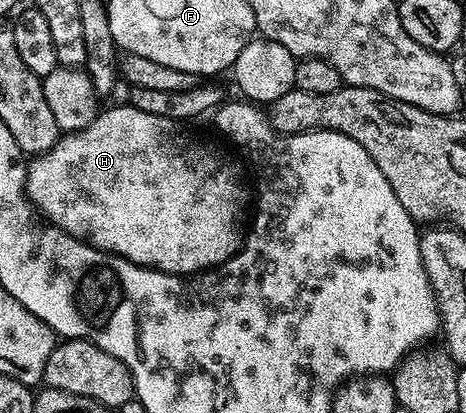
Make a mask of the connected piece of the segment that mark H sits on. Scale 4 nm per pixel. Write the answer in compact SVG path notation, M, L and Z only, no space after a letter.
M113 105L109 109L102 108L97 117L79 133L65 133L55 147L46 153L34 156L27 165L27 191L30 200L48 217L54 224L73 234L74 237L88 239L92 244L106 250L121 254L128 261L137 265L148 265L155 269L161 269L165 273L179 273L192 275L203 273L207 269L215 269L224 261L234 257L237 250L243 244L243 225L241 220L245 217L245 189L241 186L241 173L233 161L228 161L221 153L200 145L195 138L183 130L177 129L178 122L172 117L160 117L151 115L147 111L139 111L133 105Z

